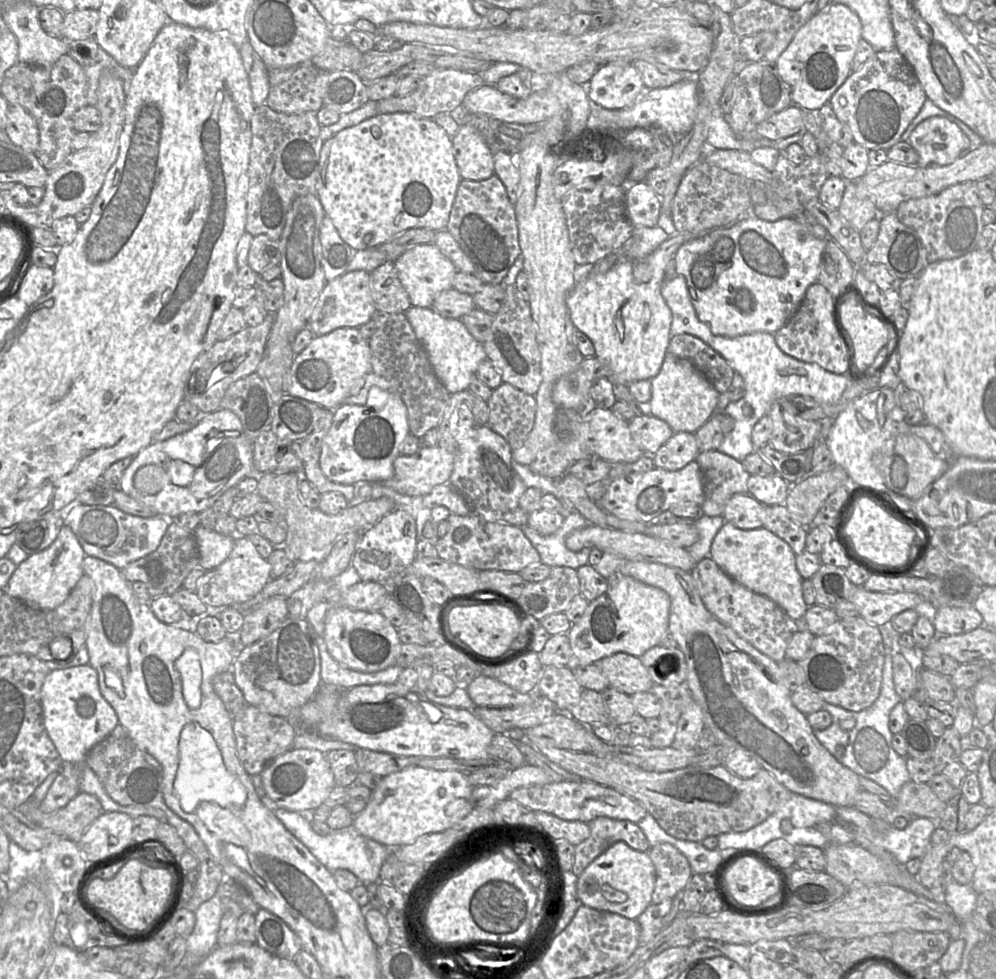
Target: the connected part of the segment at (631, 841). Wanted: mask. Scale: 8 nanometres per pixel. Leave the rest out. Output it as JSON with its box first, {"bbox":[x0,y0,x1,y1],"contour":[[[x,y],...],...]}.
{"bbox":[571,816,651,876],"contour":[[[600,816],[589,822],[589,827],[590,836],[575,846],[571,871],[576,876],[579,876],[595,858],[617,841],[623,841],[640,852],[648,852],[651,848],[637,823]]]}

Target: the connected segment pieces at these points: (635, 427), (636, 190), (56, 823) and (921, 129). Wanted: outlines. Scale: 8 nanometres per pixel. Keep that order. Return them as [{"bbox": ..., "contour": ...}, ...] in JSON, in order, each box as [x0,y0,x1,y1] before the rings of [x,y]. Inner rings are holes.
[{"bbox":[628,413,674,455],"contour":[[[649,413],[633,417],[628,424],[634,443],[644,455],[653,455],[674,434],[665,421]]]},{"bbox":[625,182,661,227],"contour":[[[645,182],[628,184],[625,203],[632,225],[655,227],[661,212],[661,202],[654,190]]]},{"bbox":[19,792,104,843],"contour":[[[79,792],[67,805],[52,813],[40,810],[39,802],[33,796],[19,809],[36,825],[55,831],[75,843],[78,843],[85,830],[104,810],[99,799],[85,792]]]},{"bbox":[907,117,971,166],"contour":[[[945,117],[925,119],[907,140],[918,153],[917,166],[944,166],[951,164],[970,150],[971,143],[965,133]]]}]

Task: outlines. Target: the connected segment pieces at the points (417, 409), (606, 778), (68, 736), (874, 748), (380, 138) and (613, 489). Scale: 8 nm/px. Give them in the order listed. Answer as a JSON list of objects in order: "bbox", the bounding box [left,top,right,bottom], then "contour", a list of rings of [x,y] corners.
[{"bbox":[344,313,451,440],"contour":[[[404,313],[377,314],[374,318],[376,318],[376,331],[368,340],[371,349],[371,371],[366,375],[365,383],[359,393],[346,398],[344,404],[365,405],[372,387],[398,394],[407,407],[410,433],[422,440],[430,429],[438,427],[441,423],[451,394],[435,375],[427,353]]]},{"bbox":[532,736,791,842],"contour":[[[532,736],[532,744],[552,762],[581,779],[611,787],[642,804],[669,835],[701,842],[709,836],[743,832],[763,822],[783,805],[791,792],[768,771],[761,769],[751,778],[741,778],[724,765],[651,772],[637,766],[591,753],[561,749]]]},{"bbox":[41,665,119,764],"contour":[[[90,665],[50,671],[41,690],[44,725],[63,763],[84,764],[88,753],[119,724],[113,707],[101,694],[98,673]]]},{"bbox":[814,625,910,797],"contour":[[[891,625],[879,627],[883,637],[885,648],[885,662],[882,674],[882,685],[878,698],[868,708],[854,712],[840,706],[831,705],[827,702],[821,710],[829,712],[832,716],[832,724],[823,730],[815,730],[814,734],[818,741],[844,766],[856,774],[868,778],[887,790],[896,797],[902,786],[910,781],[906,766],[906,757],[900,756],[892,746],[893,733],[890,731],[888,722],[893,707],[903,702],[896,693],[893,681],[892,657],[894,651],[899,651],[898,643],[900,635],[894,631]]]},{"bbox":[316,112,461,250],"contour":[[[409,112],[378,113],[323,142],[316,195],[340,237],[352,248],[364,250],[378,247],[410,228],[445,229],[461,180],[452,138],[433,118]]]},{"bbox":[596,461,704,524],"contour":[[[696,461],[688,463],[677,471],[654,468],[645,473],[631,472],[612,481],[603,497],[596,502],[607,513],[633,522],[650,524],[663,512],[679,503],[694,503],[701,506],[704,489],[699,465]]]}]

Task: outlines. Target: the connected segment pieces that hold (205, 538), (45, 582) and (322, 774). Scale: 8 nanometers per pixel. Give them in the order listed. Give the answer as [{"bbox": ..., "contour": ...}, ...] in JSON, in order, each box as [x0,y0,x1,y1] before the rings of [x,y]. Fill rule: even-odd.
[{"bbox":[194,525,235,571],"contour":[[[201,525],[194,530],[194,536],[198,549],[198,566],[204,571],[212,570],[224,562],[234,546],[235,537],[221,535]]]},{"bbox":[6,525,85,610],"contour":[[[63,525],[48,548],[29,555],[26,560],[17,565],[6,587],[6,593],[33,609],[53,610],[67,599],[84,575],[82,564],[85,555],[76,535],[68,526]]]},{"bbox":[260,749,336,811],"contour":[[[291,749],[266,765],[260,773],[266,794],[281,809],[314,811],[321,806],[336,783],[325,753],[314,749]]]}]

